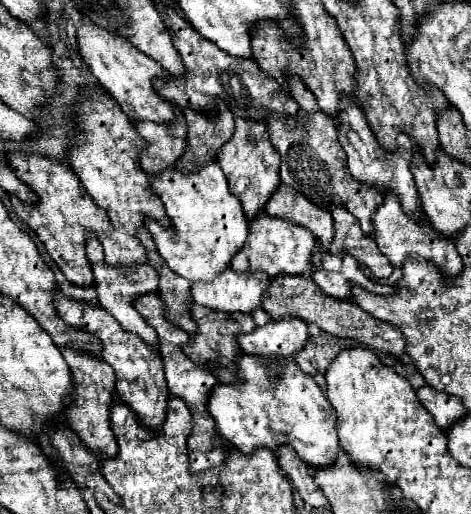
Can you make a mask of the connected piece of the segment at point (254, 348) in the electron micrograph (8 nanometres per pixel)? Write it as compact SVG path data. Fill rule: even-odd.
M288 314L248 334L238 334L236 342L248 354L278 354L288 358L308 342L308 336L308 326L300 318Z

